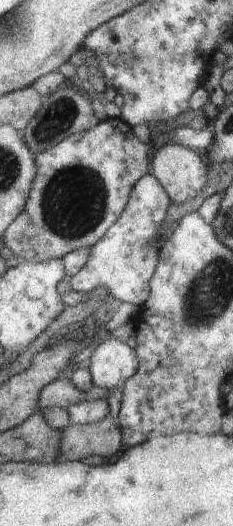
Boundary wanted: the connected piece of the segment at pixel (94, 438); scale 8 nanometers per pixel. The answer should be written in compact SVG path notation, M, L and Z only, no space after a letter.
M110 414L104 421L97 424L76 424L73 423L69 428L64 430L62 437L61 453L59 455L60 462L76 462L82 459L88 459L92 455L100 455L105 457L114 457L118 453L118 449L124 443L125 432L119 418L114 419Z

